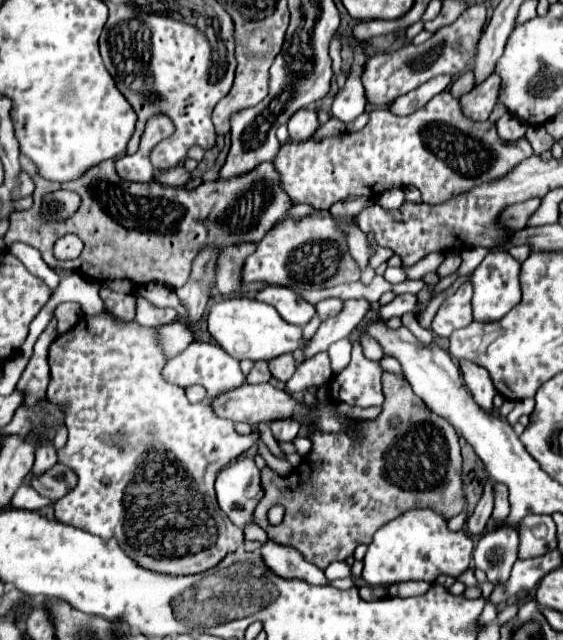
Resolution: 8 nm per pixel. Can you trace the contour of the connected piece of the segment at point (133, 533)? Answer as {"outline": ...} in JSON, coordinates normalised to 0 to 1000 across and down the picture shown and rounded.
{"outline":[[[188,489],[142,495],[121,520],[92,533],[85,542],[89,598],[82,614],[92,630],[121,636],[121,692],[103,705],[103,720],[128,730],[139,742],[139,758],[96,786],[96,808],[110,817],[149,823],[181,842],[206,839],[213,855],[252,886],[306,898],[341,898],[384,886],[387,873],[430,852],[430,827],[384,786],[380,752],[462,680],[423,680],[416,658],[387,652],[369,620],[337,630],[327,605],[298,598],[288,589],[295,561],[277,514],[245,508],[242,502],[206,505]]]}

